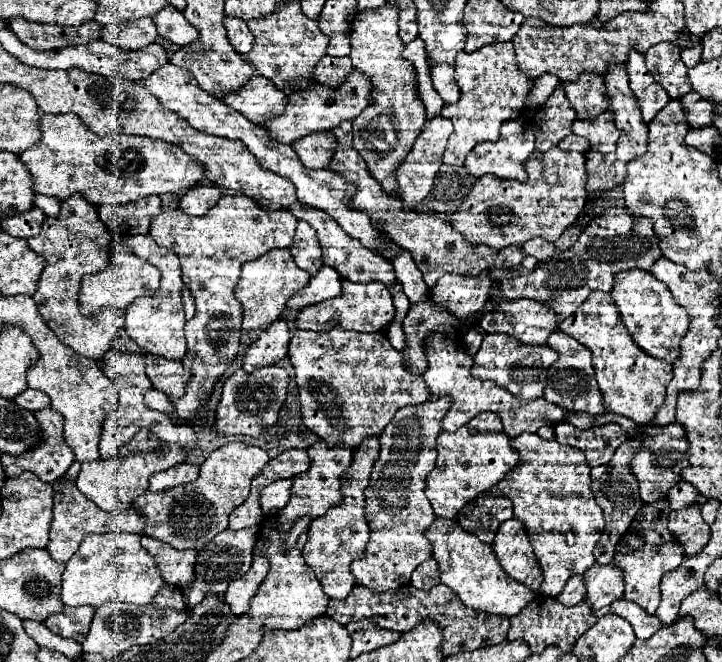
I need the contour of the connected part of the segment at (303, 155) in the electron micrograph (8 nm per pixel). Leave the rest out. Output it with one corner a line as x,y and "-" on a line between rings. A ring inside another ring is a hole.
312,133
306,135
304,139
296,139
296,143
292,143
292,149
300,157
304,167
324,169
332,159
336,141
328,133

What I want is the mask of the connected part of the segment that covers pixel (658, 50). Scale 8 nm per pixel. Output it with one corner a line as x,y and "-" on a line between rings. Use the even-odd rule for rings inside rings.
656,43
646,51
646,67
654,81
674,99
692,91
688,83
688,67
680,57
676,43

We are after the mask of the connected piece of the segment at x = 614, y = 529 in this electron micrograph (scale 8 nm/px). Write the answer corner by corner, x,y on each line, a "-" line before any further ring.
626,441
616,449
610,463
592,467
592,473
590,473
592,485
590,485
590,489
594,493
596,503
602,507
602,513
604,513
604,519
606,519
606,529
604,529
600,541
596,543
596,549
594,549
594,557
596,557
598,563
612,563
612,555
614,555
614,549
616,549
616,543
618,543
620,535
624,535
624,531
628,531
630,523
636,519
636,513
638,513
640,505
644,505
640,495
638,495
636,477
632,475
630,467
628,467
632,455
638,449
640,449
638,441

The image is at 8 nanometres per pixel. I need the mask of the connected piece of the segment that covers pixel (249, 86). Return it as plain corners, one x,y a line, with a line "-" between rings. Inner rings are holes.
260,75
250,77
240,89
224,93
220,101
248,117
252,123
260,123
260,119
268,119
268,115
280,115
286,107
286,95

